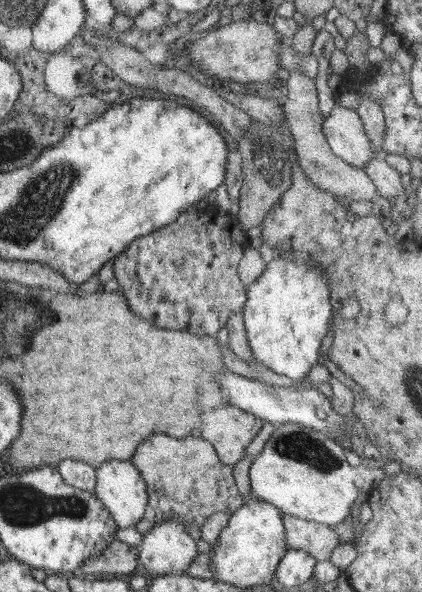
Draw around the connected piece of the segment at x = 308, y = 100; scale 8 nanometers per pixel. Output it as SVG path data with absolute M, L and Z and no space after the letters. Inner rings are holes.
M301 68L291 70L291 77L288 81L289 90L287 90L288 99L283 105L283 112L287 126L292 133L294 150L301 170L305 172L305 178L309 178L309 182L315 184L317 188L327 190L339 199L346 197L348 200L363 200L363 198L373 200L376 188L373 180L363 169L351 167L330 149L322 132L322 118L318 107L319 99L317 99L315 80L304 74Z

